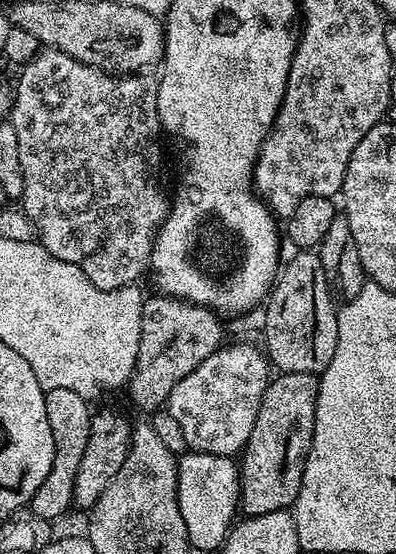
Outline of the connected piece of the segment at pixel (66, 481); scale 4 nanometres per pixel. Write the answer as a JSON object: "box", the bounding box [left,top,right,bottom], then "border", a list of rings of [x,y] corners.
{"box":[29,388,92,520],"border":[[[53,388],[45,393],[45,412],[49,420],[49,428],[53,428],[53,468],[49,468],[49,476],[45,476],[45,484],[37,488],[31,497],[29,508],[38,518],[56,520],[67,509],[72,509],[75,500],[75,481],[77,468],[81,468],[81,456],[85,456],[85,448],[89,444],[91,431],[92,407],[87,407],[88,399],[84,395],[73,392],[69,388]]]}

